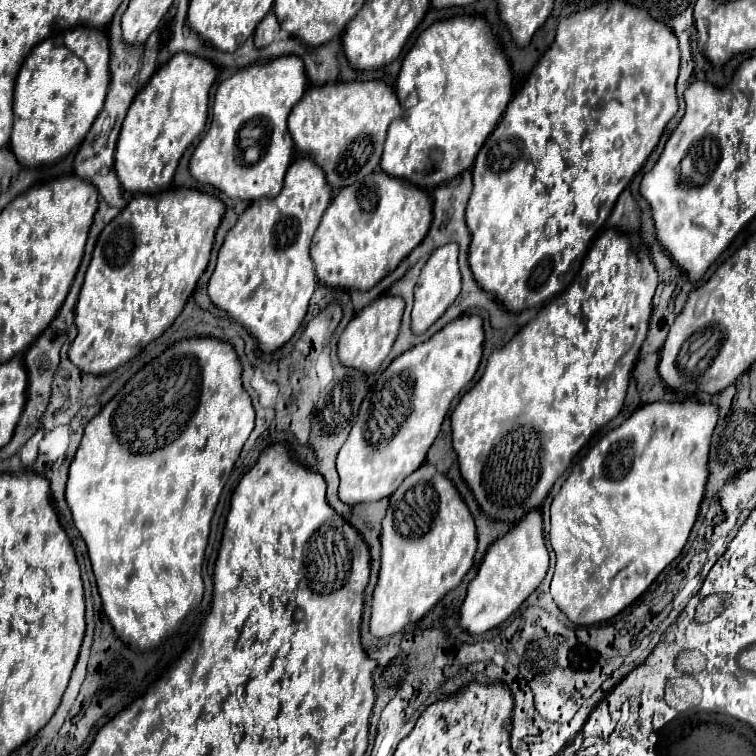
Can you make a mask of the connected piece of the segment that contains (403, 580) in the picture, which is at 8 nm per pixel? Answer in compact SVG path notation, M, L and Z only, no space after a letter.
M423 463L389 497L389 509L383 519L383 533L381 533L381 571L371 601L373 605L371 635L377 639L395 635L405 625L411 625L419 621L423 615L427 615L467 575L467 571L473 565L475 549L477 549L475 523L459 491L455 489L453 481L447 475L439 473L433 465Z

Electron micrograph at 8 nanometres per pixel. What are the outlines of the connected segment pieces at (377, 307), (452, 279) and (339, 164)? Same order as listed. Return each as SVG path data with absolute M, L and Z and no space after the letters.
M381 295L373 303L369 303L363 311L355 315L355 319L347 325L339 339L339 361L345 367L361 369L365 373L373 373L379 369L383 359L389 355L401 327L401 317L405 311L405 301L395 295Z
M449 243L445 247L439 247L429 257L425 267L421 269L419 281L415 285L415 305L413 305L413 313L411 313L413 333L425 333L447 311L447 307L453 305L453 301L457 299L457 295L461 291L461 273L459 273L459 265L457 265L457 255L459 255L459 245Z
M337 81L321 87L309 87L301 101L293 107L289 115L289 133L293 137L295 149L301 155L309 155L321 165L333 191L351 185L355 179L369 175L381 159L387 127L393 119L401 117L401 105L394 89L383 81Z

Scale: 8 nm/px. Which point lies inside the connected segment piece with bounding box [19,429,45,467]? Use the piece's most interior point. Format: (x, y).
(29, 452)

